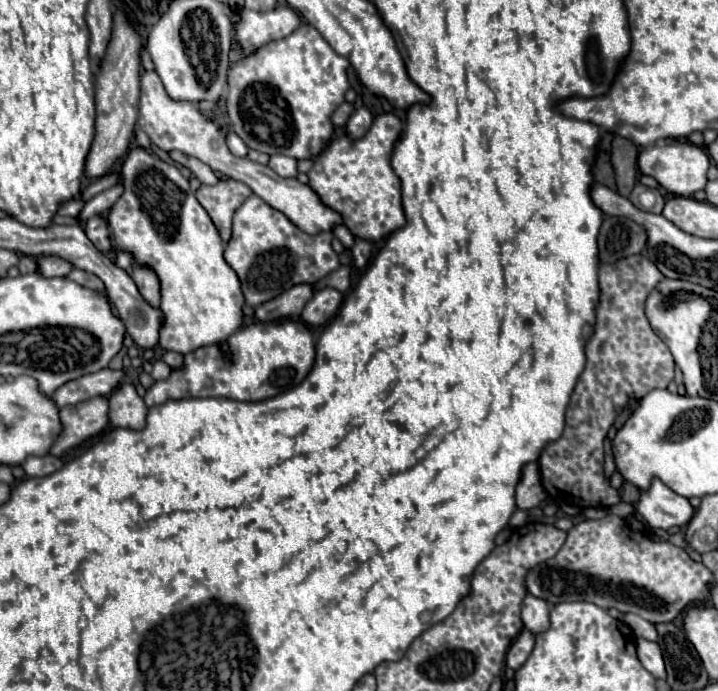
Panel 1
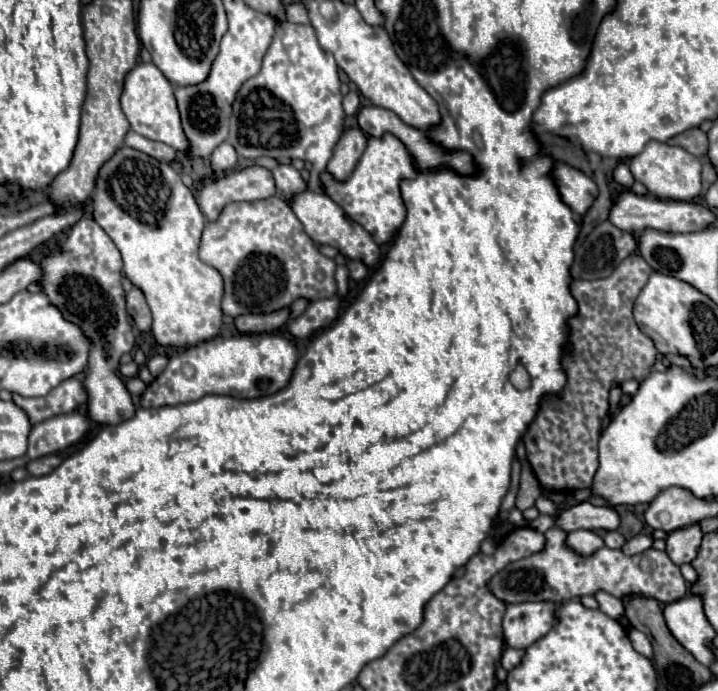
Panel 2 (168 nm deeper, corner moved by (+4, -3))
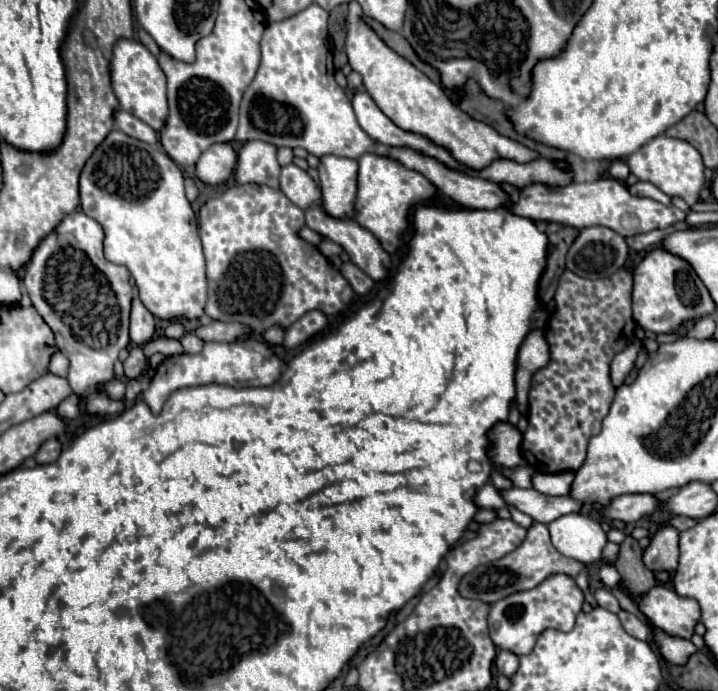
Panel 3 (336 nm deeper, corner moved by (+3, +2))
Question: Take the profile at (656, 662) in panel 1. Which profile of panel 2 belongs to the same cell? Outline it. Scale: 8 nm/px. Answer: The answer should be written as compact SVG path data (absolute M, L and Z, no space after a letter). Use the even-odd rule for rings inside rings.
M630 628L628 634L630 634L630 640L632 640L634 650L640 652L642 656L646 656L648 660L652 660L652 646L650 646L650 640L646 638L646 634L644 632L638 632L636 628Z

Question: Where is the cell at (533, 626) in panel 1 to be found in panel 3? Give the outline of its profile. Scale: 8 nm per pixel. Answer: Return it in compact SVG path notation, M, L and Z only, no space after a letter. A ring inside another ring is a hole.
M551 575L551 579L545 579L543 583L539 583L539 587L533 587L531 591L517 591L515 595L507 595L491 603L487 617L491 641L499 649L511 651L515 655L527 655L531 653L531 647L535 647L535 639L545 629L571 631L583 603L585 595L577 587L575 579L571 579L569 575Z

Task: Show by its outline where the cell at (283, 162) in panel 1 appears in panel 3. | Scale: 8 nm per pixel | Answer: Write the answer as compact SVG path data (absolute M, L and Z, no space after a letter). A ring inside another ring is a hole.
M293 163L281 169L281 191L303 211L307 207L315 207L315 203L321 203L319 185L309 177L307 171L299 169Z

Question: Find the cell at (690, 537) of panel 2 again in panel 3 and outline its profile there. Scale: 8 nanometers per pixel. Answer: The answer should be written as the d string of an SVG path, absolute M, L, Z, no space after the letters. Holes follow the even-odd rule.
M673 527L659 529L653 537L647 549L643 551L643 563L653 573L667 571L673 573L677 569L679 559L679 531Z

